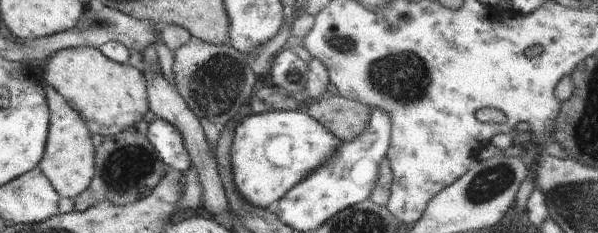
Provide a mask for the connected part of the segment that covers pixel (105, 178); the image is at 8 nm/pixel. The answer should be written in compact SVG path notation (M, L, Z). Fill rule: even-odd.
M143 118L133 127L114 136L92 134L96 148L95 176L90 187L74 197L75 212L89 209L103 198L112 201L113 205L124 206L128 204L130 198L140 199L152 193L152 189L167 173L168 167L148 140L148 125L149 122Z

